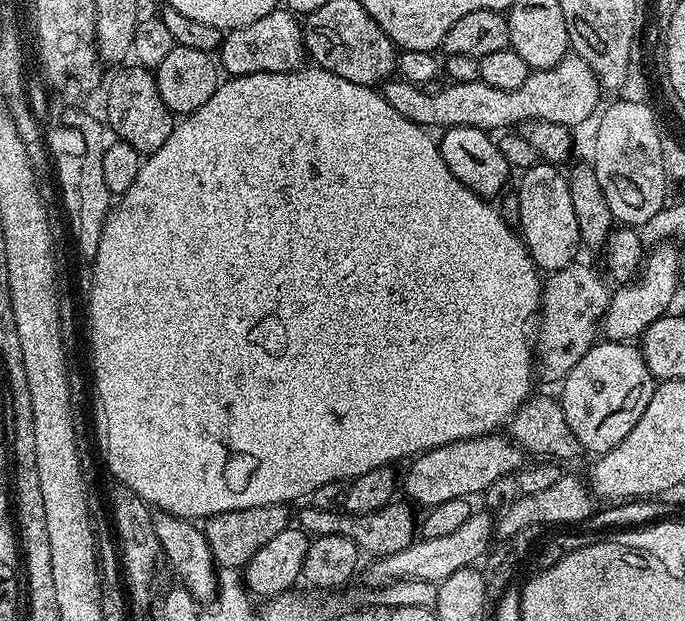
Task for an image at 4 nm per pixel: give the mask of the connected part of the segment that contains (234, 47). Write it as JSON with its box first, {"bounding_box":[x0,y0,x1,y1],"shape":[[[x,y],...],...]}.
{"bounding_box":[218,10,306,77],"shape":[[[277,10],[258,18],[258,22],[250,22],[245,28],[231,29],[220,41],[218,64],[229,77],[263,72],[297,72],[306,64],[301,21],[287,10]]]}

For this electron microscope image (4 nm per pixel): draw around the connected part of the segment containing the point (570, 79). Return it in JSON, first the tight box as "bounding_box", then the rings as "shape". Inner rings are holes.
{"bounding_box":[382,54,602,132],"shape":[[[575,54],[565,56],[562,62],[553,67],[531,71],[522,86],[514,91],[500,90],[481,80],[449,83],[442,91],[432,95],[403,78],[385,81],[382,86],[382,94],[390,106],[420,127],[438,126],[437,129],[443,130],[454,126],[474,126],[487,132],[510,130],[526,121],[557,122],[578,128],[595,112],[600,102],[600,92],[602,85],[593,68]]]}

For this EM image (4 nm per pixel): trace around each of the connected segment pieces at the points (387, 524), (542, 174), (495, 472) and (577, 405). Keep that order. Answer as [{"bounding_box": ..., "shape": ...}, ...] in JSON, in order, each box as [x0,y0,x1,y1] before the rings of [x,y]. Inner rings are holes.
[{"bounding_box":[298,502,418,558],"shape":[[[393,502],[382,510],[374,510],[361,516],[348,515],[340,510],[327,512],[313,506],[306,506],[301,510],[300,516],[298,512],[298,526],[312,538],[317,536],[348,536],[355,542],[361,553],[368,555],[369,552],[369,557],[372,558],[389,556],[390,554],[398,554],[398,550],[411,544],[418,532],[417,517],[412,517],[411,510],[413,511],[413,509],[407,503],[404,504]]]},{"bounding_box":[516,162,582,274],"shape":[[[537,162],[521,176],[524,177],[520,180],[516,197],[520,207],[518,231],[524,245],[528,247],[528,253],[541,273],[551,274],[562,270],[574,263],[576,251],[582,248],[578,214],[574,214],[568,177],[557,165],[547,162]]]},{"bounding_box":[402,434,526,509],"shape":[[[504,434],[475,436],[469,440],[450,442],[446,446],[420,453],[407,465],[408,473],[402,476],[402,492],[409,496],[407,499],[413,505],[424,504],[425,509],[442,502],[479,497],[490,486],[490,482],[498,482],[498,478],[519,473],[526,464],[524,457],[525,450]]]},{"bounding_box":[558,339,657,454],"shape":[[[605,339],[586,350],[580,361],[566,373],[559,385],[558,401],[565,412],[567,425],[582,448],[596,452],[592,454],[603,454],[618,446],[618,442],[634,430],[634,422],[642,418],[642,410],[646,410],[657,383],[635,343]]]}]

